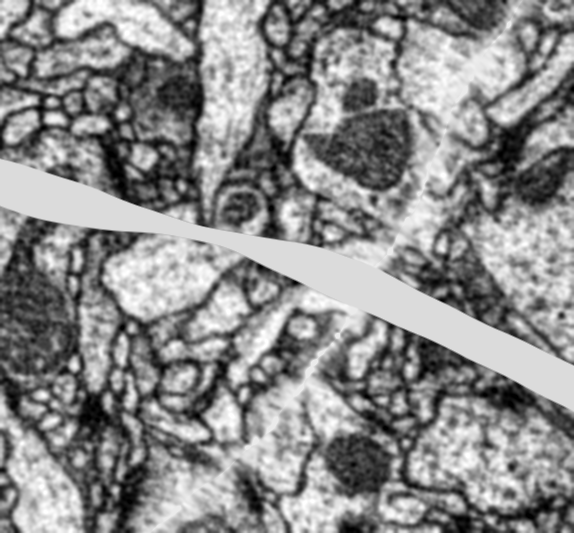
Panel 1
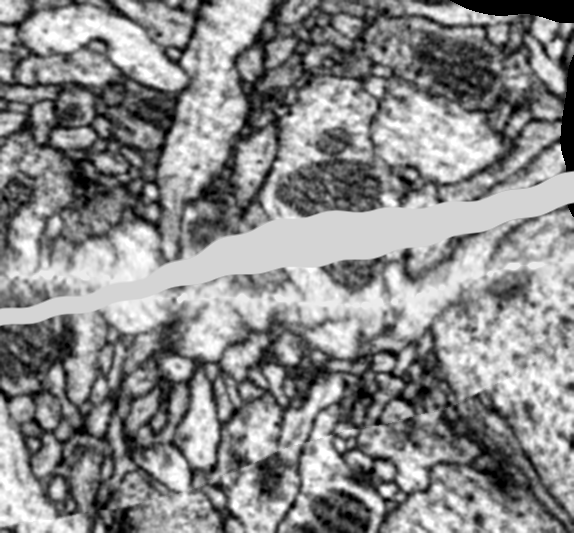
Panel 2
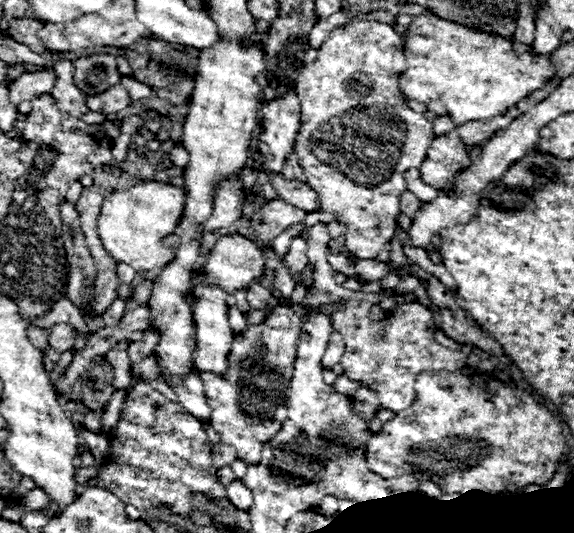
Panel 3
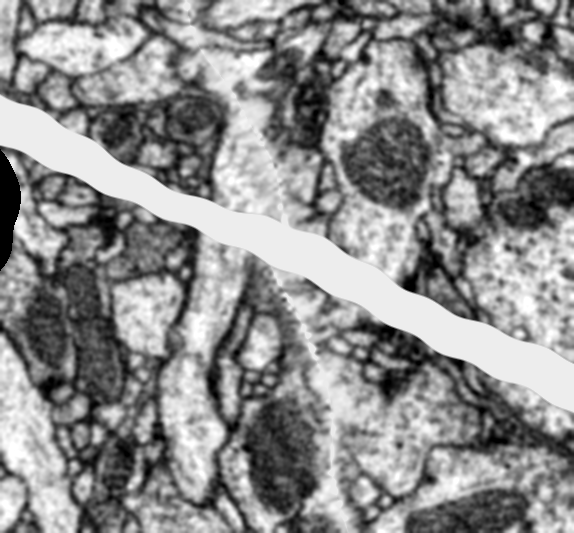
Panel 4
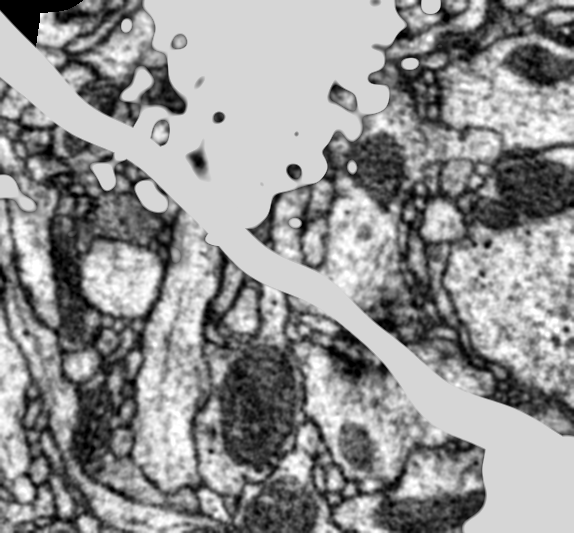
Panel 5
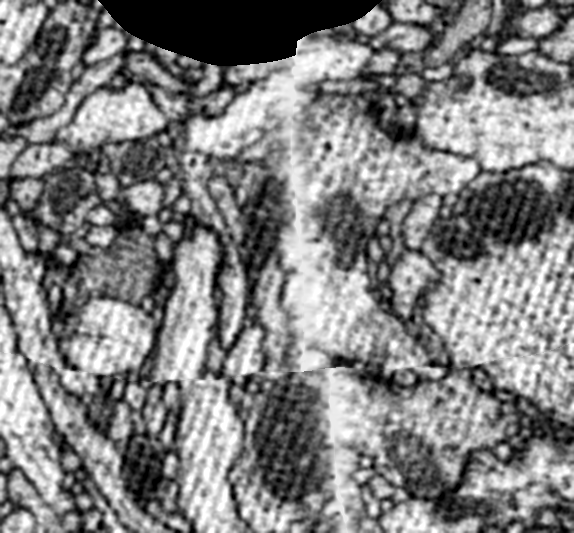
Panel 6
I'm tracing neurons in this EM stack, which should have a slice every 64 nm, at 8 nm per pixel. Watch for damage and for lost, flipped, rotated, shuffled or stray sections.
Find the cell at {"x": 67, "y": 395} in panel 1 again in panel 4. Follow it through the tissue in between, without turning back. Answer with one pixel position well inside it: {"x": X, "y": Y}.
{"x": 81, "y": 433}

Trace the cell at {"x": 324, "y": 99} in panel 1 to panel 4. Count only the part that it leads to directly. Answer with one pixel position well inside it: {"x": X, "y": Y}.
{"x": 390, "y": 149}

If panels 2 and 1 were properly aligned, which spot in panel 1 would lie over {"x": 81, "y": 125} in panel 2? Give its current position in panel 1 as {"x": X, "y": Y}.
{"x": 107, "y": 115}

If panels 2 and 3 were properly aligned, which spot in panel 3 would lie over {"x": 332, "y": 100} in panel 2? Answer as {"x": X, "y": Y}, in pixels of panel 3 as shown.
{"x": 356, "y": 42}

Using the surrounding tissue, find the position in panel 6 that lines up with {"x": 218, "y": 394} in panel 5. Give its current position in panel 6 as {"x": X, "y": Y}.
{"x": 254, "y": 440}

